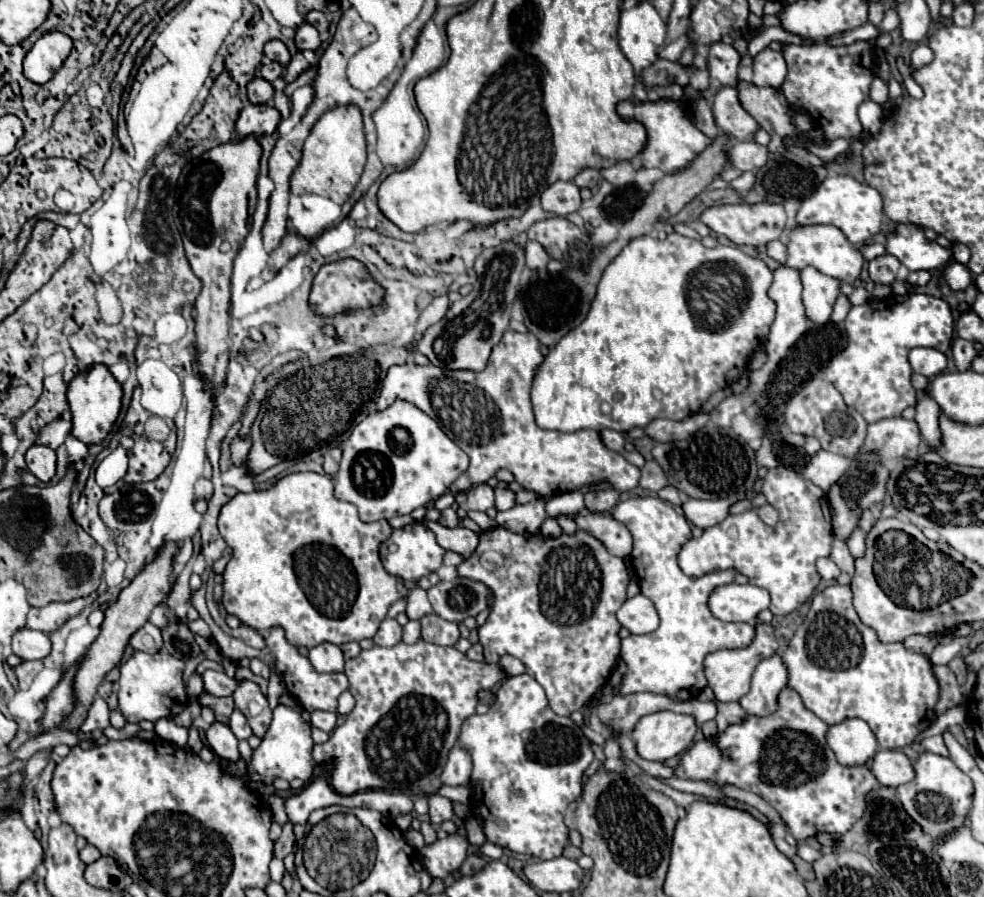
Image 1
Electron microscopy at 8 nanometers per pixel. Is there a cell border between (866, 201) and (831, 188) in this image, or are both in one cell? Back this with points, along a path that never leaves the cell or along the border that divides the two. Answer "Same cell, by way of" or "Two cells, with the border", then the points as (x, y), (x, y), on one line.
Same cell, by way of (849, 191)

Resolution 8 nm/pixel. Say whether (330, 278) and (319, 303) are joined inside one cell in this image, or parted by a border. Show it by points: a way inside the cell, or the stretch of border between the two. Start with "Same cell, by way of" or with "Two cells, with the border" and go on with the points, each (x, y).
Same cell, by way of (323, 292)

